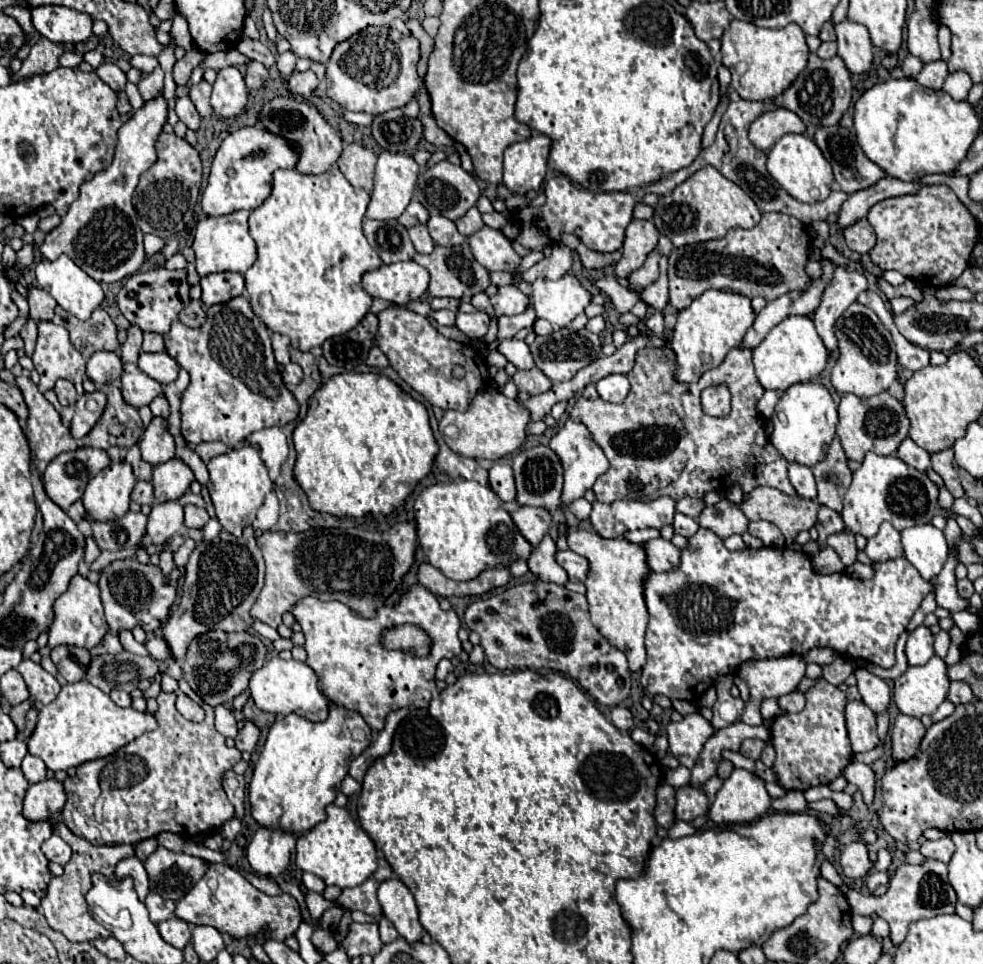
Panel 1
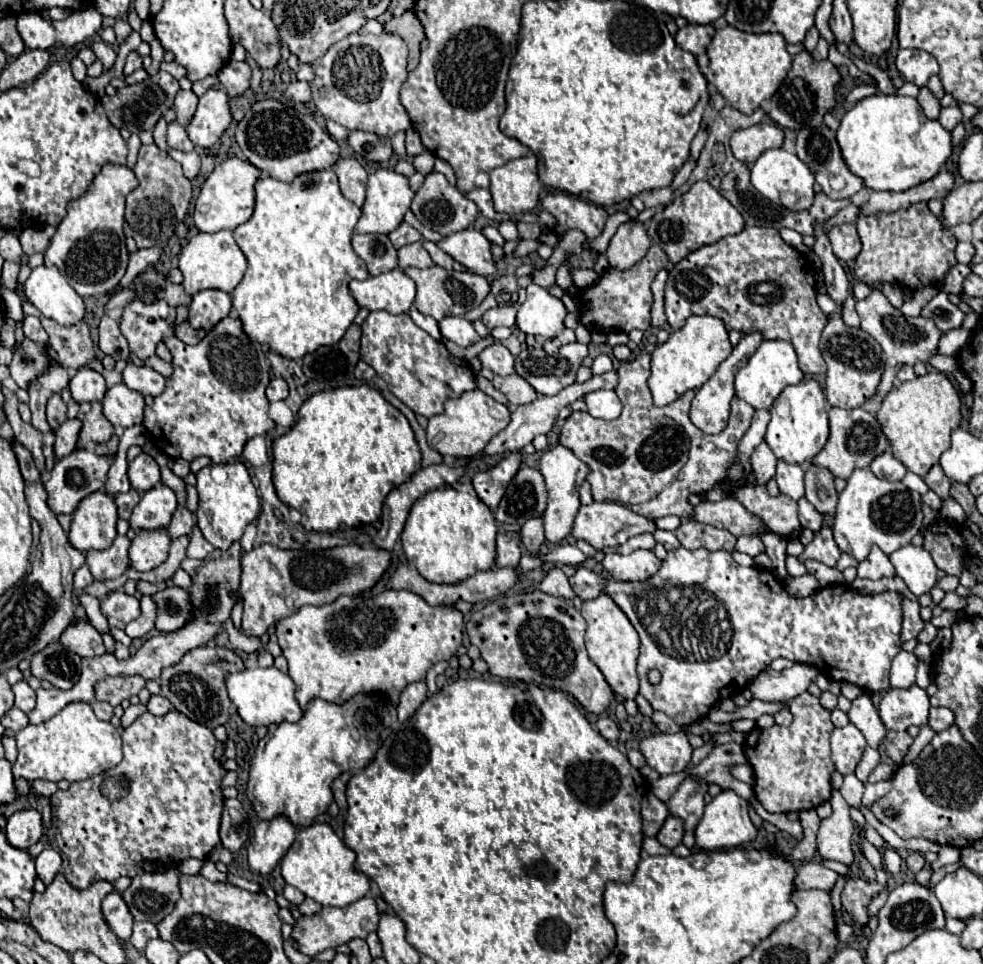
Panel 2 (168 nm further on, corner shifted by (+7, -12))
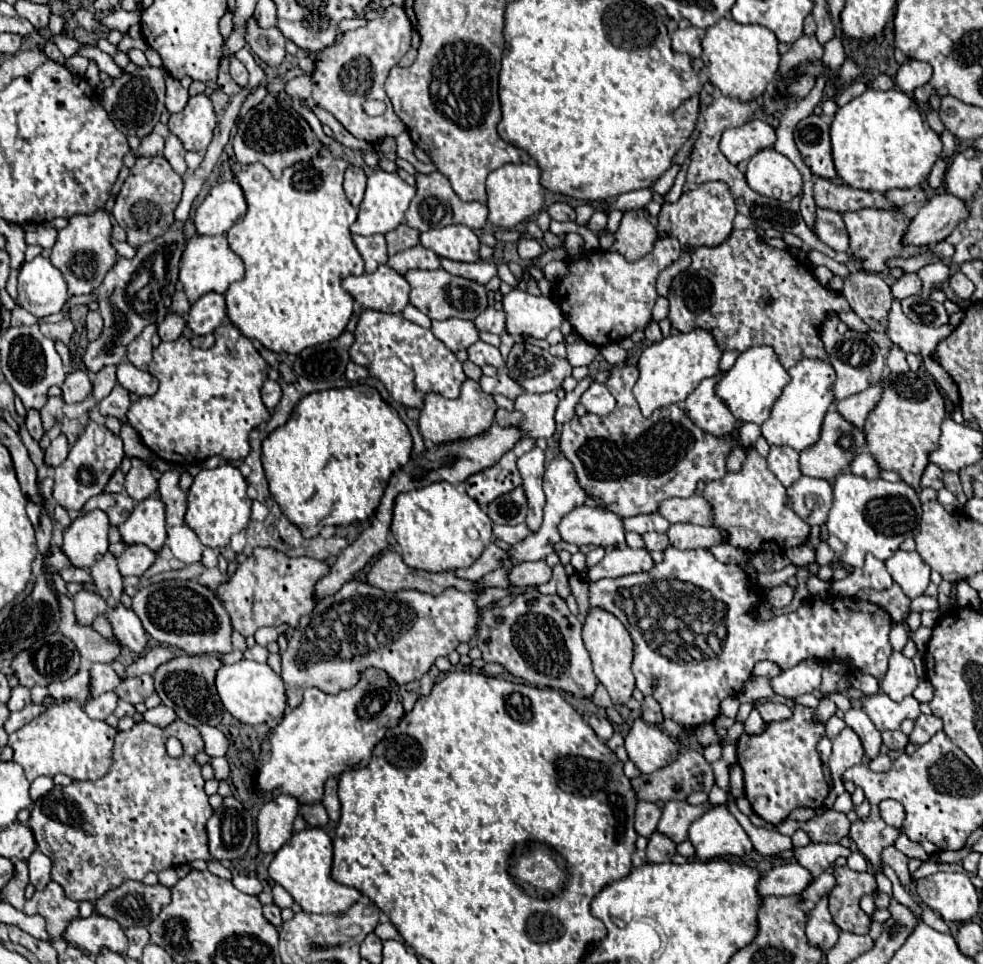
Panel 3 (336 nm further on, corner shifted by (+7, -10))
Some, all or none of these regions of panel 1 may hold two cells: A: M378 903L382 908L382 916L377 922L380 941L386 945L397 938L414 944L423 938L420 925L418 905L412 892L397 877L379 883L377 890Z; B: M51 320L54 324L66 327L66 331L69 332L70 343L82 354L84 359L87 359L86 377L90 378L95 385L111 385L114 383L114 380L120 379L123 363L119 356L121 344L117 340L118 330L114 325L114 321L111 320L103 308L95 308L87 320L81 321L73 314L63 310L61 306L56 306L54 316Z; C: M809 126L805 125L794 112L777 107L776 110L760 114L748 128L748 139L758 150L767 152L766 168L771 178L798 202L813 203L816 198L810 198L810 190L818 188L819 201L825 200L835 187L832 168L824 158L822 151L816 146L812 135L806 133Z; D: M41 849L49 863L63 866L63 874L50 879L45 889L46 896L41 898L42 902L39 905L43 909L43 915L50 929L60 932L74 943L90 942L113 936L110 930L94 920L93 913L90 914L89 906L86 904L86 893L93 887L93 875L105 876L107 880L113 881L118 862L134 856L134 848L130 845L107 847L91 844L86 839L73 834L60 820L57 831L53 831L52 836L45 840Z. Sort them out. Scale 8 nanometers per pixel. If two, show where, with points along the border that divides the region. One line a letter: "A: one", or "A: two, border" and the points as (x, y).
A: two, border (382, 916), (390, 922), (399, 937)
B: two, border (118, 353), (116, 351), (98, 350), (87, 359)
C: two, border (805, 133), (786, 133), (766, 151)
D: two, border (57, 831), (71, 849), (70, 857), (63, 867)

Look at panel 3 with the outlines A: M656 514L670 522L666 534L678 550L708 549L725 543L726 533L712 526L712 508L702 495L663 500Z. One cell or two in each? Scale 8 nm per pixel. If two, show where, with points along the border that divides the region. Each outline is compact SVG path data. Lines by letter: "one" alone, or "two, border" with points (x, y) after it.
A: two, border (670, 524), (687, 522), (711, 526)

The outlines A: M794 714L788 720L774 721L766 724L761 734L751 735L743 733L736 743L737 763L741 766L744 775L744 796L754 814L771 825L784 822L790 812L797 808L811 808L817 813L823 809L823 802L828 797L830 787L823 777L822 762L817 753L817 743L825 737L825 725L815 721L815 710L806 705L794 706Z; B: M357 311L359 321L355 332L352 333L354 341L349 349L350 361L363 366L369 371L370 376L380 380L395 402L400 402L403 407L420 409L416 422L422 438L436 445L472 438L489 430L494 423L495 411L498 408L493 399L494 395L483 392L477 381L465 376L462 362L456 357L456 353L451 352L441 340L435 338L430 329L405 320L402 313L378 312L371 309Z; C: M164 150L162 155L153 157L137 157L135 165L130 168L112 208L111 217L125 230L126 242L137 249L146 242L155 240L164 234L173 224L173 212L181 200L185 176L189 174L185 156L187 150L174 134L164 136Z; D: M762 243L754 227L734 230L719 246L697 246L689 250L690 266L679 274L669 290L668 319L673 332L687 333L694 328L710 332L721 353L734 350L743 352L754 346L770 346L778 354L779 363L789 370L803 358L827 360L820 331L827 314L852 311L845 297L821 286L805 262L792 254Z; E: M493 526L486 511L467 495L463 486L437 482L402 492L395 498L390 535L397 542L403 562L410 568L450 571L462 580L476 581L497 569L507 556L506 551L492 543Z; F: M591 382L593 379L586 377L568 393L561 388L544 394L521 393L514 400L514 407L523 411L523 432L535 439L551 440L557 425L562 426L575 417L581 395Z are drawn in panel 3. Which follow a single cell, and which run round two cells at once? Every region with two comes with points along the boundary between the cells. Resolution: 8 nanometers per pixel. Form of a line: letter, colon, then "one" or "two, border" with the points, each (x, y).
A: one
B: two, border (466, 377), (455, 397), (429, 392), (422, 399), (422, 406), (419, 408)
C: two, border (162, 154), (168, 164), (184, 178)
D: one
E: two, border (492, 543), (469, 565), (455, 568), (452, 571)
F: two, border (566, 393), (555, 409), (554, 419), (557, 424)

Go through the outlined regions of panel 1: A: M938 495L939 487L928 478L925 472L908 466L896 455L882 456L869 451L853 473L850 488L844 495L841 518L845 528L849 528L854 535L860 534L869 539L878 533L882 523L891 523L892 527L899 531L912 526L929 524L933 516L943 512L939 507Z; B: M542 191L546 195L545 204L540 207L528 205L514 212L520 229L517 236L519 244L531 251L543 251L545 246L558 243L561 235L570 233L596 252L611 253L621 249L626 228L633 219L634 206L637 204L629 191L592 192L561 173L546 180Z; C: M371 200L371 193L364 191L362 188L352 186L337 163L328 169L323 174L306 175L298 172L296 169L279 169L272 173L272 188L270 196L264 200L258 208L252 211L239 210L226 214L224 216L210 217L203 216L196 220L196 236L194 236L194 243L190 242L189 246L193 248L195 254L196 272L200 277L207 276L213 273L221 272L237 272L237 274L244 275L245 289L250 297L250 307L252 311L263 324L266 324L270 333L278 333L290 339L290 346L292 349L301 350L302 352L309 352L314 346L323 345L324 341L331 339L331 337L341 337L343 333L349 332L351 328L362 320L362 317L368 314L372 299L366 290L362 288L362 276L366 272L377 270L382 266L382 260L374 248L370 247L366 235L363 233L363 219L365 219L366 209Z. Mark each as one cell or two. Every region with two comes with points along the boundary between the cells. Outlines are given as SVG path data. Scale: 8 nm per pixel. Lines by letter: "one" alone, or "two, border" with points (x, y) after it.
A: one
B: one
C: two, border (250, 211), (247, 217), (248, 233), (256, 246), (256, 258), (242, 274)

